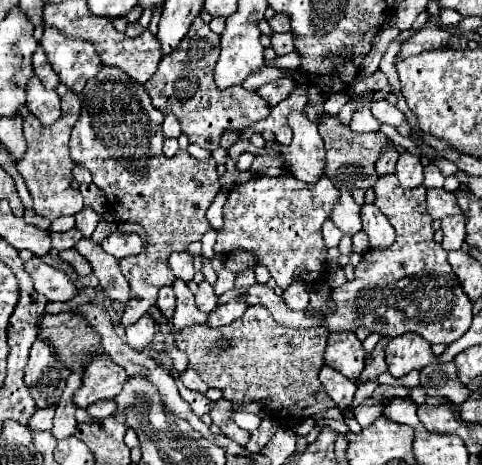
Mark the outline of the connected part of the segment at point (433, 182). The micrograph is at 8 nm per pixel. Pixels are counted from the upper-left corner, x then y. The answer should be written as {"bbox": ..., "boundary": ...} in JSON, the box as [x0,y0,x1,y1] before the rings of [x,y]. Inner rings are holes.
{"bbox":[423,164,443,188],"boundary":[[[429,164],[425,166],[425,180],[423,180],[423,186],[425,188],[441,188],[443,186],[443,174],[439,172],[439,168],[435,164]]]}

